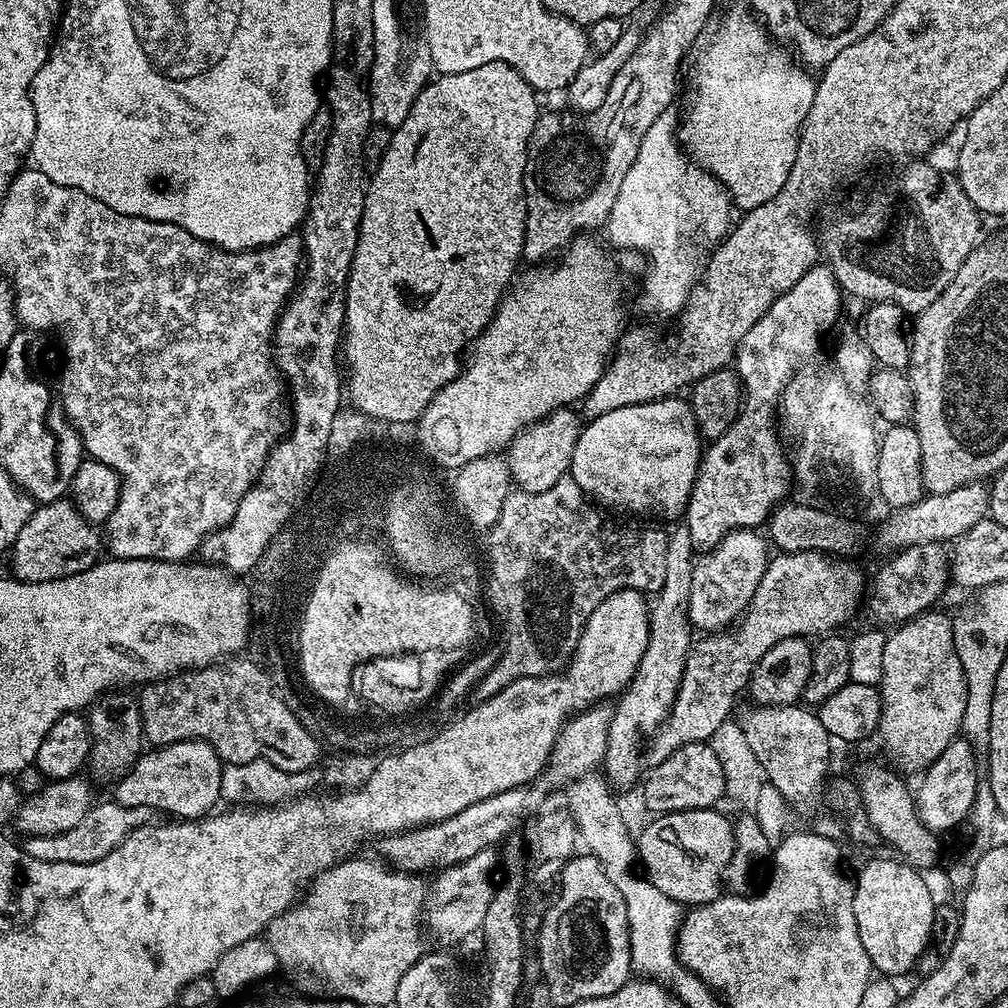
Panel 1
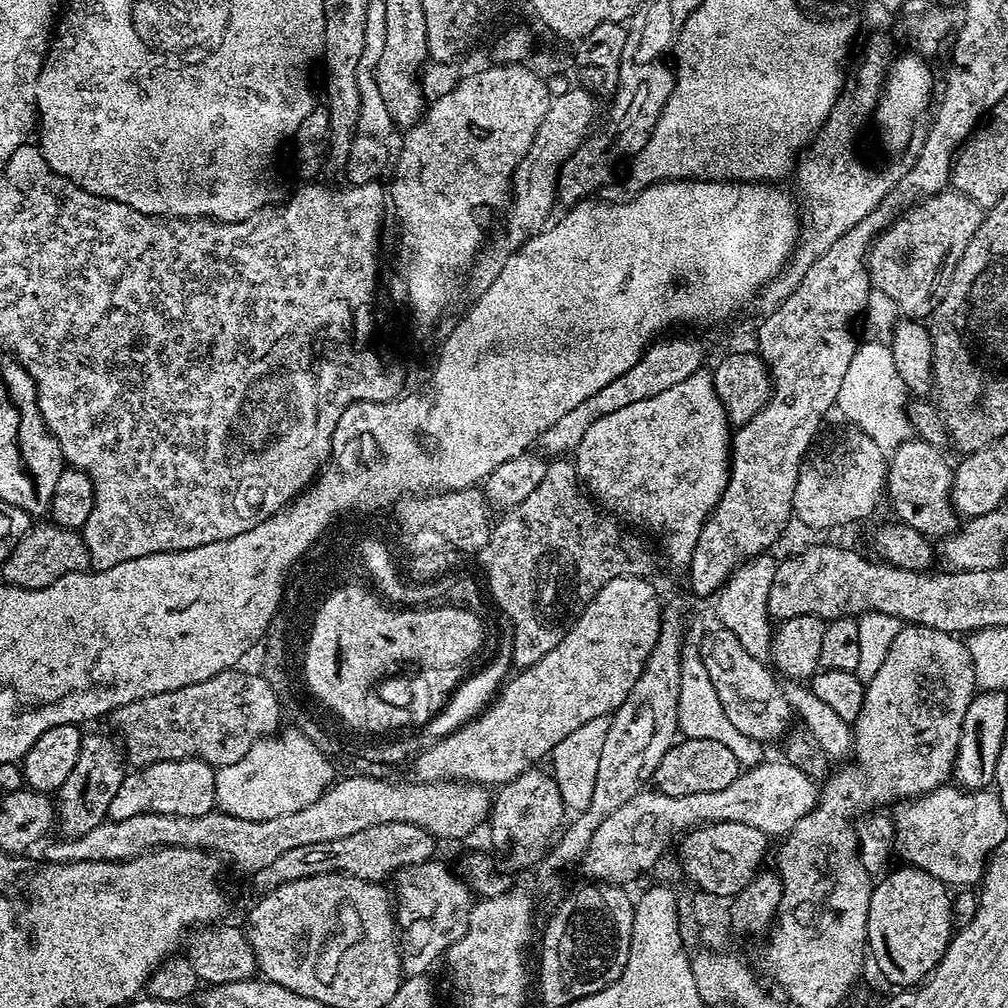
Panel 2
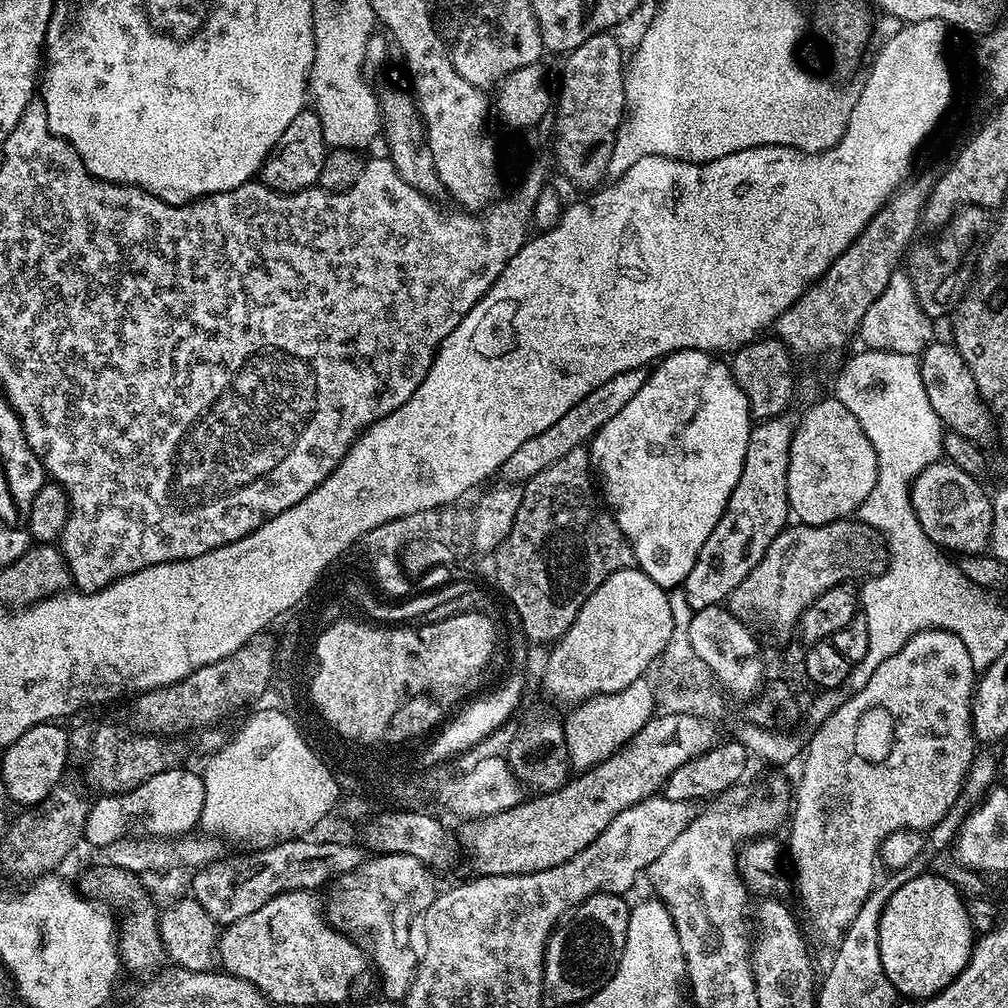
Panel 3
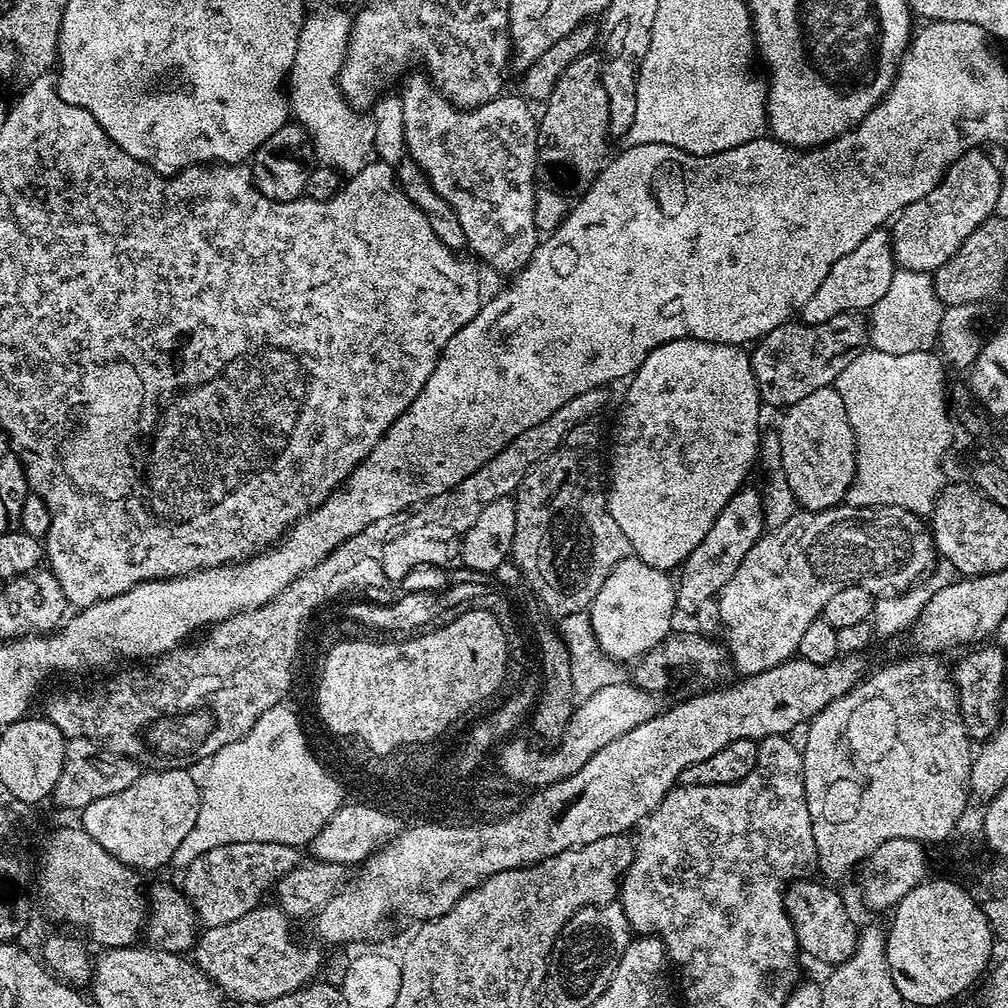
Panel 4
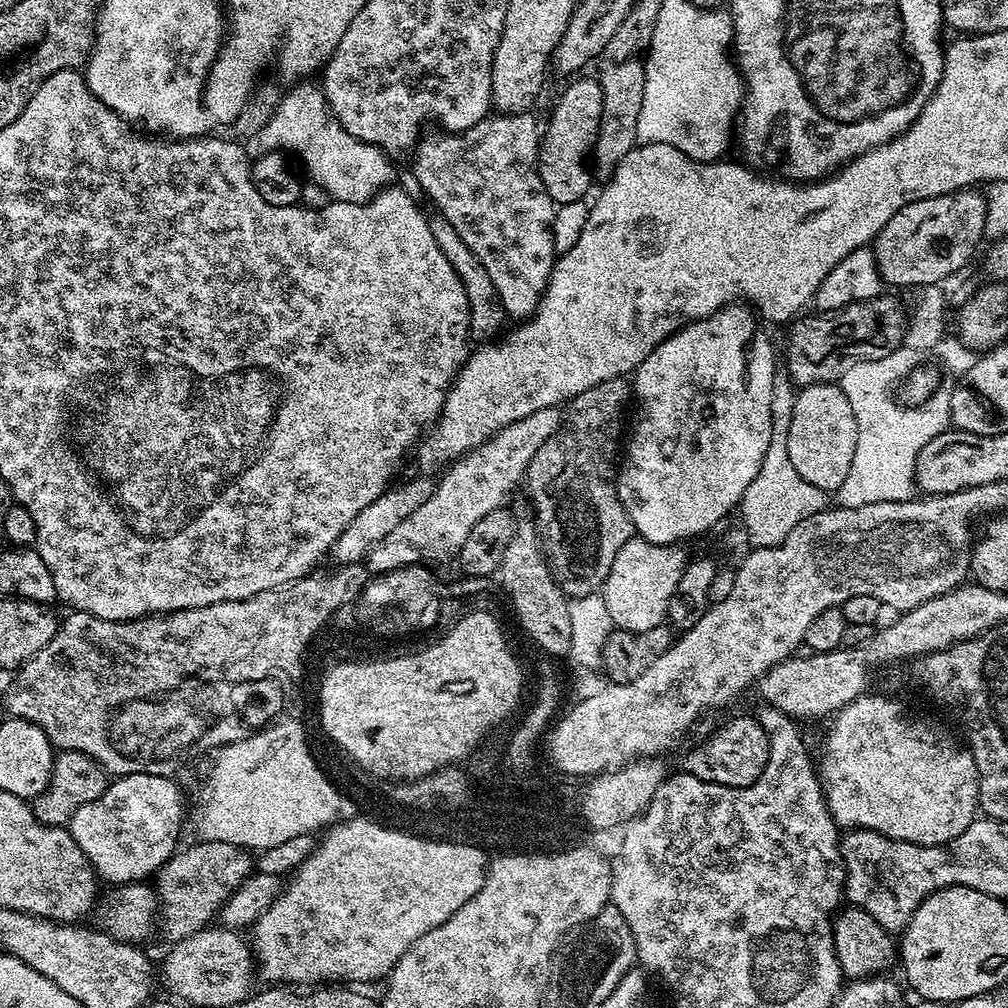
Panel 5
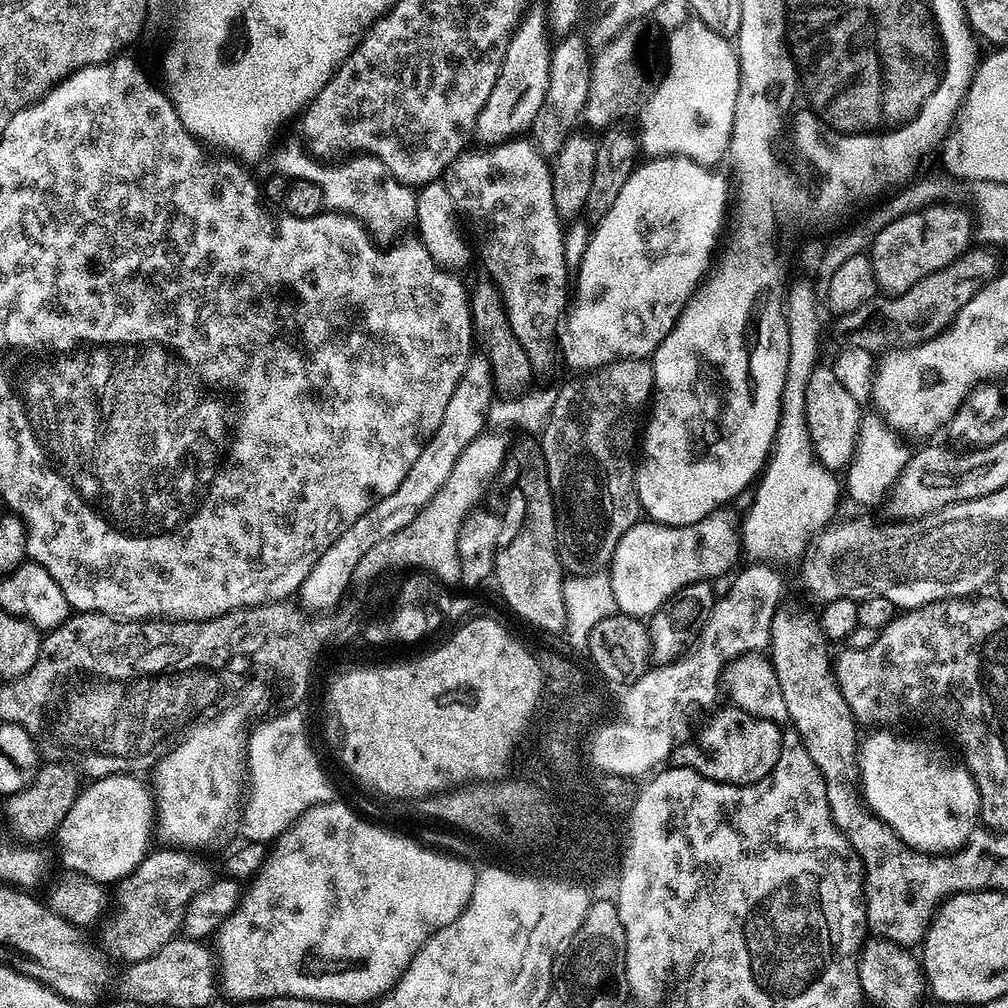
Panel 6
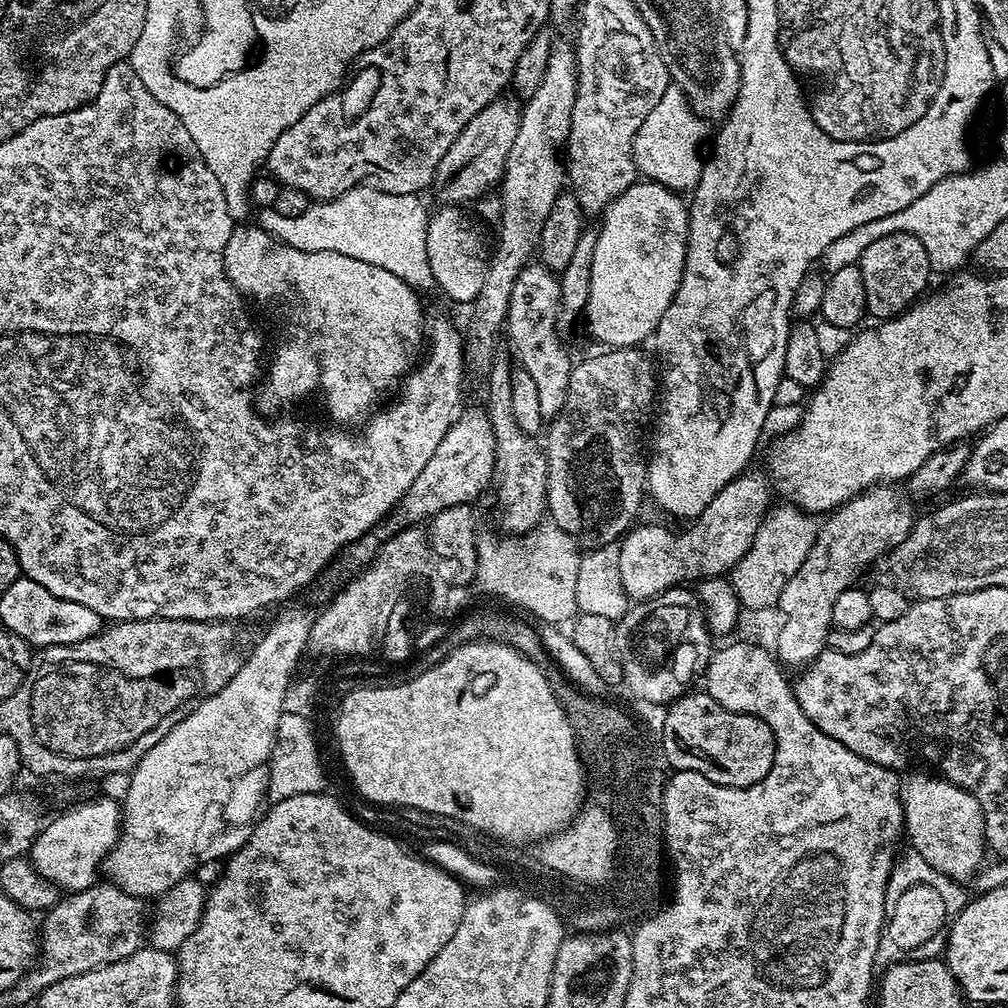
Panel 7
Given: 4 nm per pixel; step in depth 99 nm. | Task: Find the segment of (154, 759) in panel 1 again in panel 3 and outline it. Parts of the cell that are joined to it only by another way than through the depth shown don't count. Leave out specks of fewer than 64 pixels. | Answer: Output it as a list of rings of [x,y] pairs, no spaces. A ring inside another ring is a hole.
[[[181,766],[154,774],[154,778],[128,792],[104,794],[96,799],[100,800],[91,801],[86,818],[84,840],[87,843],[103,846],[127,836],[179,838],[199,825],[204,801],[204,778],[199,771],[191,772],[188,766]]]

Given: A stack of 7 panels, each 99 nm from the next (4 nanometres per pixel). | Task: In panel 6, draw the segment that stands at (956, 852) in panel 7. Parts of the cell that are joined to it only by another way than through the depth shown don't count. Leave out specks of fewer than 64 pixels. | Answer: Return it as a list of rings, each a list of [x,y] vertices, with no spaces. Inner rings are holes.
[[[878,730],[872,736],[863,737],[862,743],[858,748],[858,784],[862,789],[862,800],[871,812],[878,817],[879,820],[885,820],[886,823],[900,835],[902,842],[906,846],[913,848],[915,852],[930,852],[933,854],[951,854],[957,848],[961,848],[967,840],[970,839],[973,832],[977,831],[978,821],[981,819],[980,811],[980,795],[978,794],[978,786],[976,785],[976,777],[964,767],[963,763],[956,762],[951,764],[944,756],[939,756],[936,752],[931,752],[924,744],[919,744],[916,740],[899,740],[896,736],[891,736],[891,731]]]

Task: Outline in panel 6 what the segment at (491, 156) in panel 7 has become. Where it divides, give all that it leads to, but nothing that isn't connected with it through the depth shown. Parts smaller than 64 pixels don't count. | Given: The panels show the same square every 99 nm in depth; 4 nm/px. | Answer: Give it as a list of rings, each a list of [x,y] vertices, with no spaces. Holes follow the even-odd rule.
[[[529,11],[516,25],[516,30],[506,46],[506,58],[502,58],[502,66],[498,70],[498,82],[494,82],[494,90],[490,90],[490,98],[486,98],[486,106],[482,106],[478,114],[474,136],[481,140],[481,145],[504,144],[508,140],[523,137],[531,129],[534,118],[541,109],[542,100],[546,96],[552,48],[545,29],[545,13],[536,11]]]

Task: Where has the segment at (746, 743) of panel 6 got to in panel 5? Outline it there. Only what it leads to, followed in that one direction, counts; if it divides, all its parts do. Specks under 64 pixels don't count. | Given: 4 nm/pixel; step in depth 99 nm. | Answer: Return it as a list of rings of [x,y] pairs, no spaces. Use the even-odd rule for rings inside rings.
[[[736,716],[728,720],[709,740],[696,744],[678,765],[679,771],[689,772],[691,776],[702,778],[711,784],[721,784],[727,788],[745,788],[750,786],[766,770],[770,754],[768,735],[759,719],[752,716]]]

